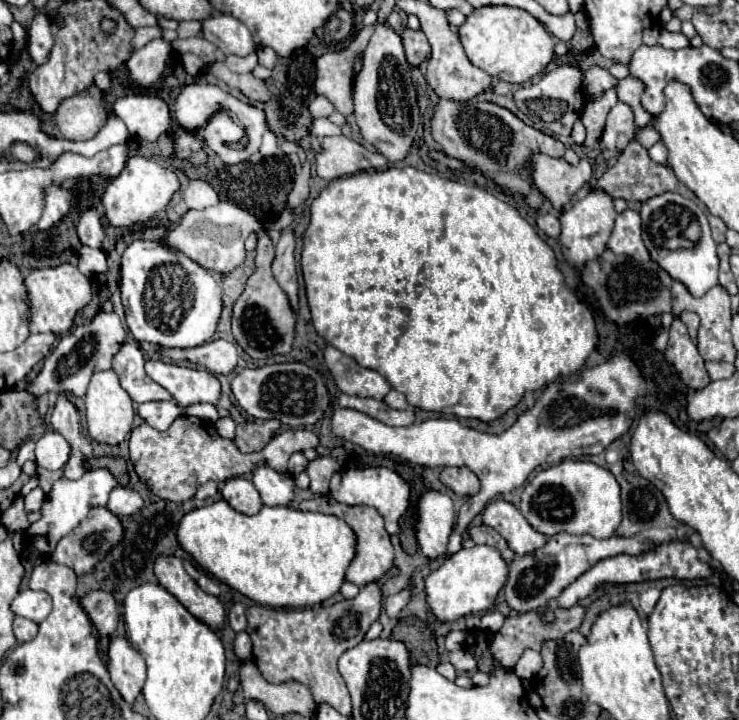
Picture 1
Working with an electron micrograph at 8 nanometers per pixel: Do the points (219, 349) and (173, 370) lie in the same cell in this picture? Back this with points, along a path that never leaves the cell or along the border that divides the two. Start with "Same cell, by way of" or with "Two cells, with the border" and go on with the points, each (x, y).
Two cells, with the border (159, 346), (157, 349), (159, 355), (173, 361), (188, 361), (220, 377)

